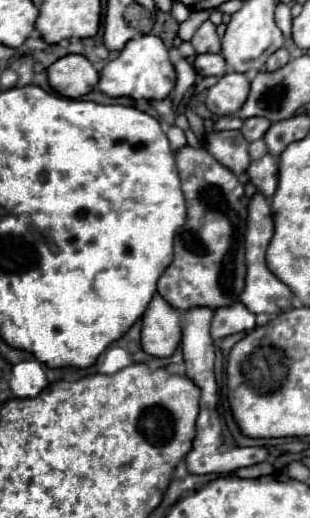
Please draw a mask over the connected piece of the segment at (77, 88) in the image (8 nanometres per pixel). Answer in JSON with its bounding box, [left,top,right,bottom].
[48,54,98,98]

